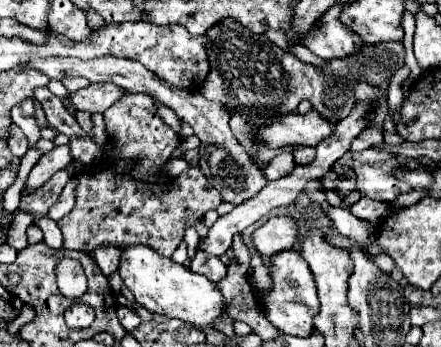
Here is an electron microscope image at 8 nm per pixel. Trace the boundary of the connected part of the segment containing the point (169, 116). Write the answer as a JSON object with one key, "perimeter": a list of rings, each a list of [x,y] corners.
{"perimeter":[[[155,102],[155,106],[157,106],[157,114],[159,114],[159,118],[161,118],[165,124],[169,124],[175,132],[179,132],[179,118],[177,118],[177,114],[175,114],[171,108],[161,106],[159,102]]]}

